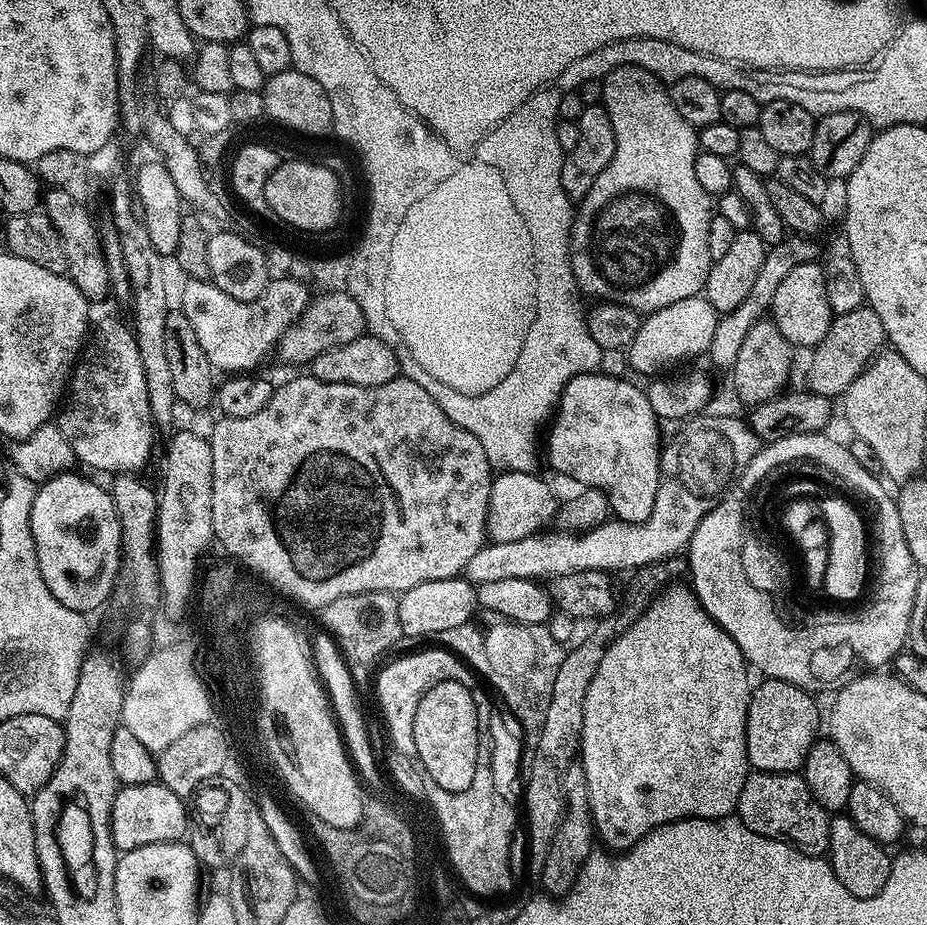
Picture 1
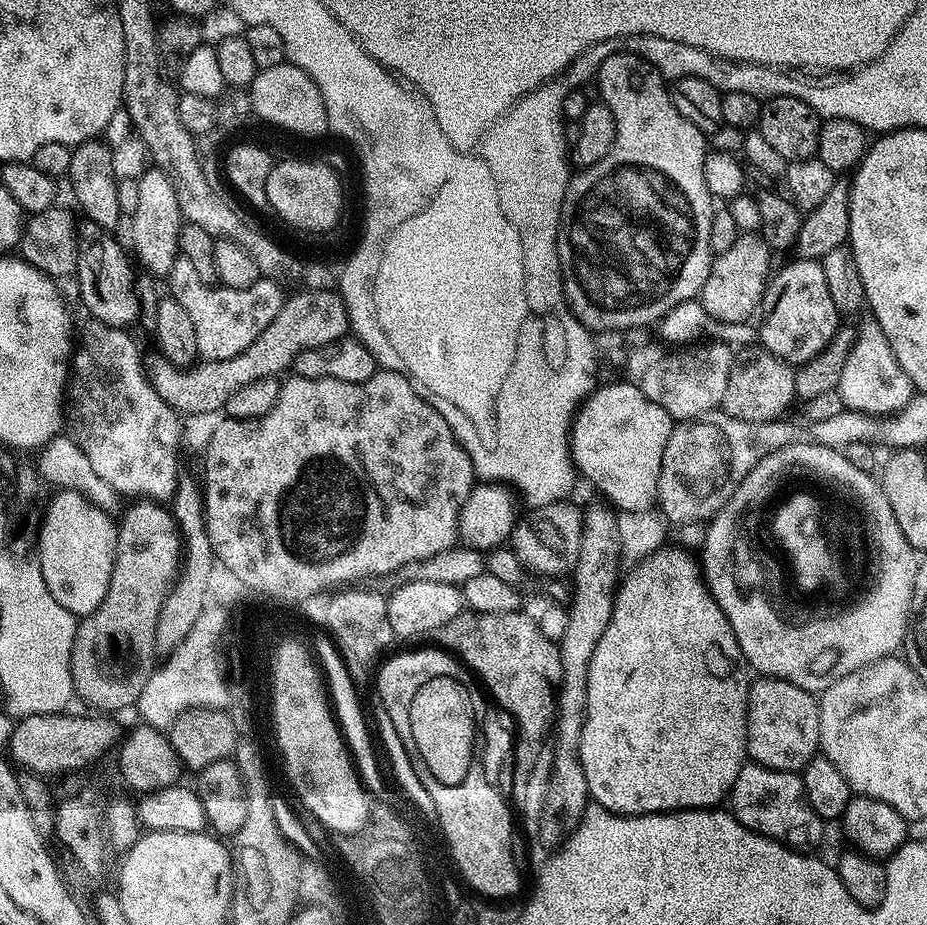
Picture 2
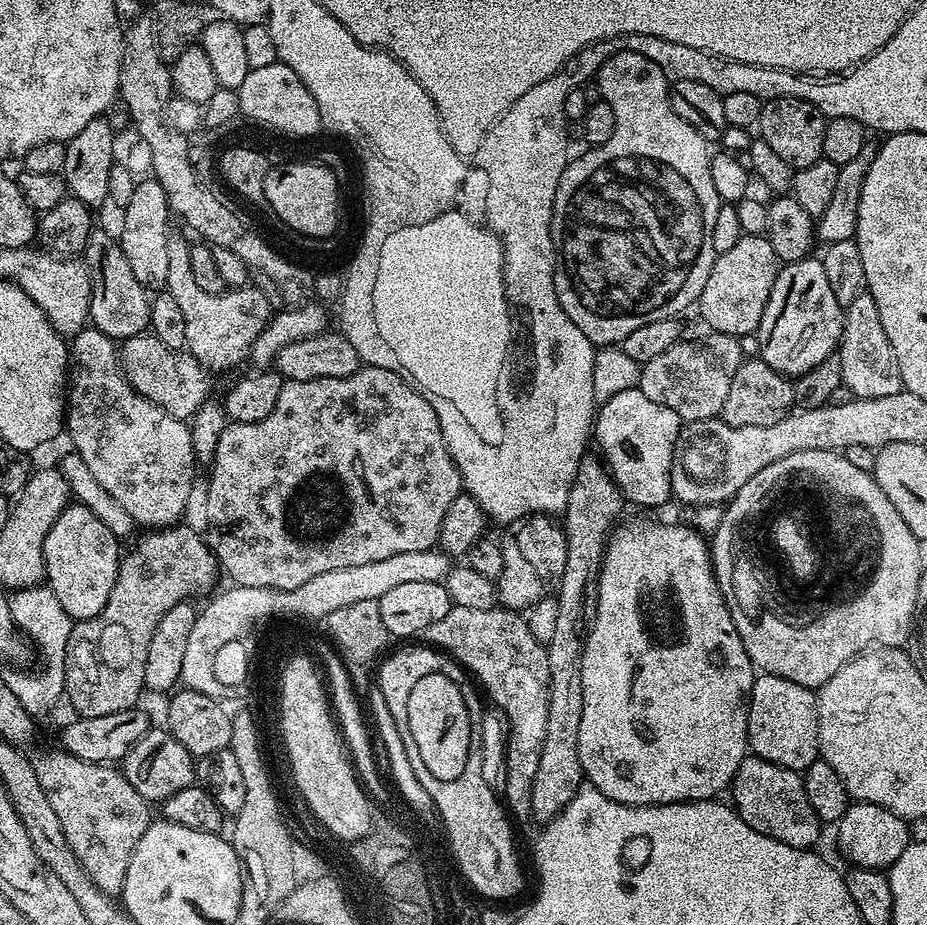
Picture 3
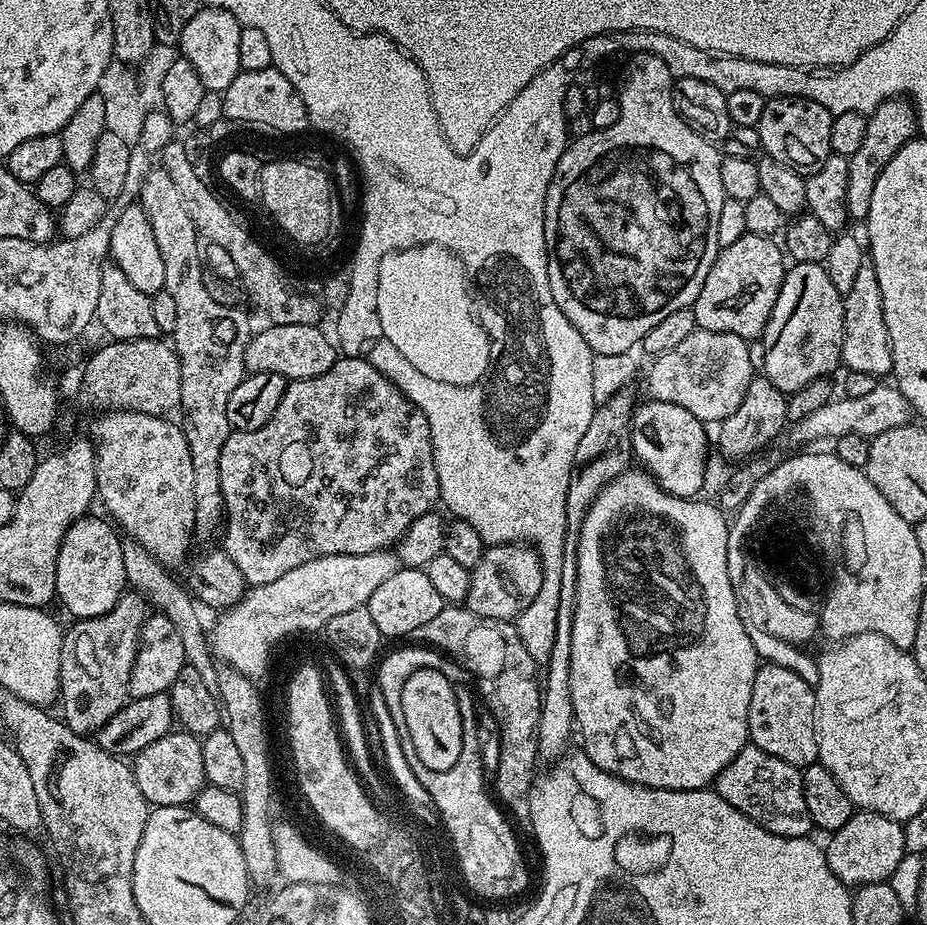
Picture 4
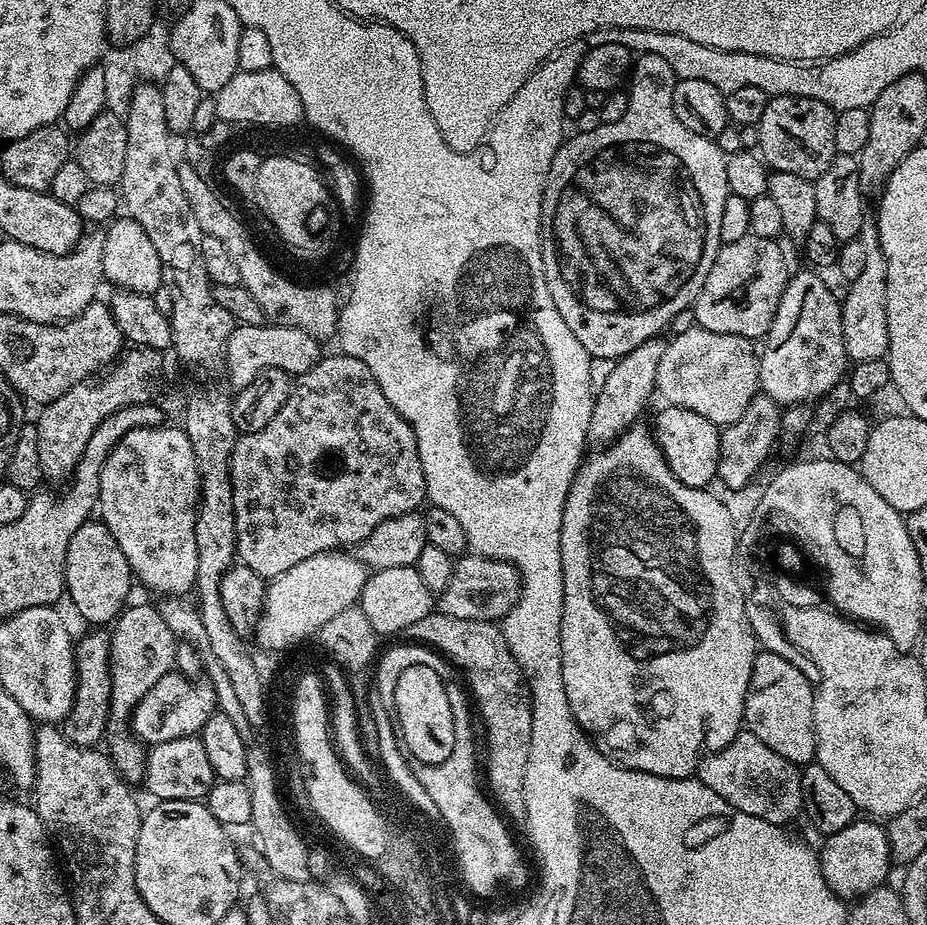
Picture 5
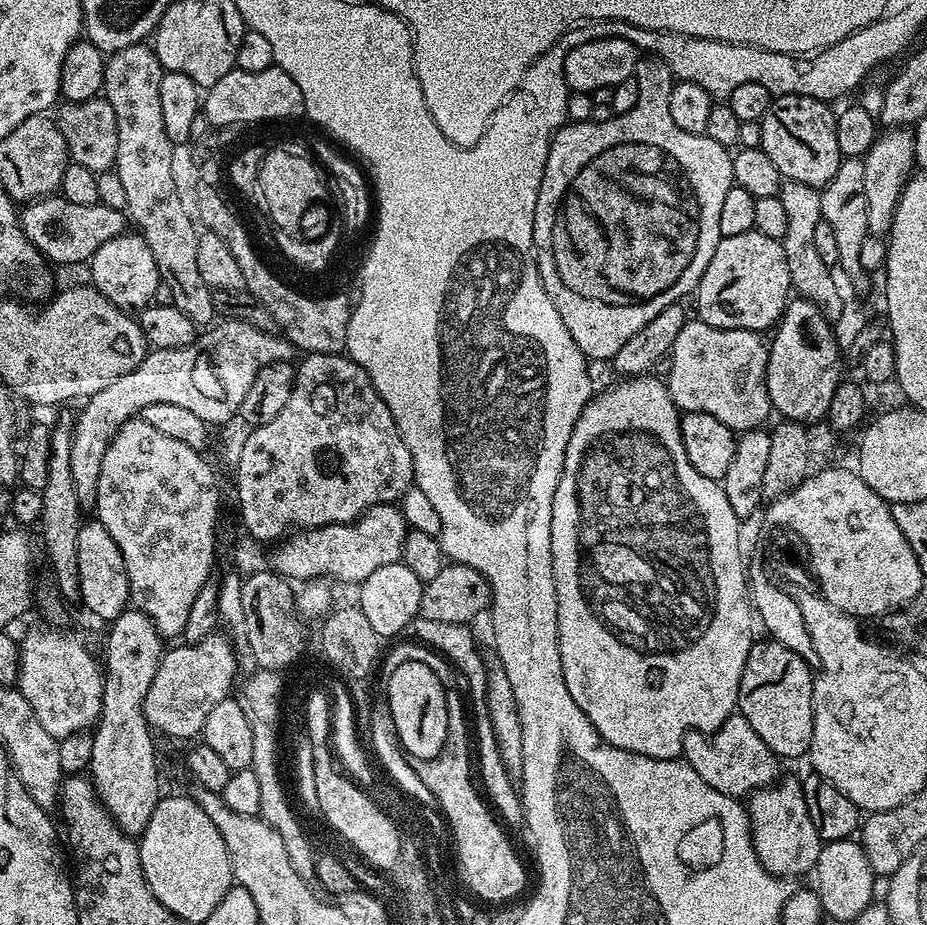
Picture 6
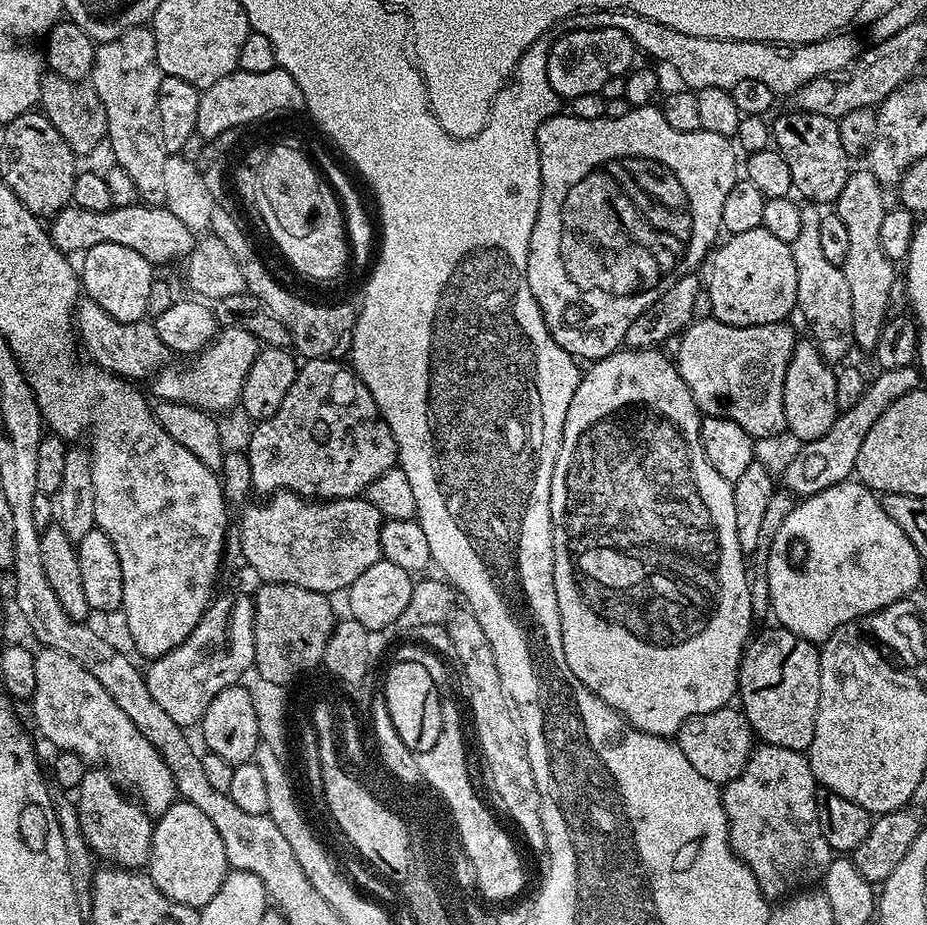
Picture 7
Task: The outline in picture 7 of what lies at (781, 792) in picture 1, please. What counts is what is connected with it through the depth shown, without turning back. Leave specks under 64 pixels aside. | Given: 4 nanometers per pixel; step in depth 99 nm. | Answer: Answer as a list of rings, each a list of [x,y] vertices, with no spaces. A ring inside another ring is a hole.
[[[725,706],[710,714],[692,716],[676,731],[674,740],[679,744],[682,754],[686,754],[690,766],[694,766],[694,770],[698,770],[702,778],[717,786],[726,785],[738,776],[746,766],[748,754],[754,747],[752,728],[743,711],[736,706]]]

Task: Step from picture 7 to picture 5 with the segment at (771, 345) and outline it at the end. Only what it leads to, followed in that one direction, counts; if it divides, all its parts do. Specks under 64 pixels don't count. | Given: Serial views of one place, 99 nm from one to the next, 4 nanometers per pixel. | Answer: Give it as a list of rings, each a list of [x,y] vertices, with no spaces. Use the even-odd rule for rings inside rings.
[[[691,327],[668,340],[666,354],[658,362],[656,392],[665,405],[694,410],[718,426],[738,422],[760,392],[760,362],[752,349],[753,341]]]

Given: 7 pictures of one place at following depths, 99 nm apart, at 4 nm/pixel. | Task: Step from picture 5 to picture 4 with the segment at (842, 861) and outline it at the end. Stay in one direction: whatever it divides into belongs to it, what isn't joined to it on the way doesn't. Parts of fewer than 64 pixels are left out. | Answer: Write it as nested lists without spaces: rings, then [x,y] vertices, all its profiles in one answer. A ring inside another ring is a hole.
[[[853,811],[850,822],[831,833],[827,840],[824,856],[828,859],[830,870],[842,884],[849,886],[891,881],[906,855],[903,823],[877,812]]]

